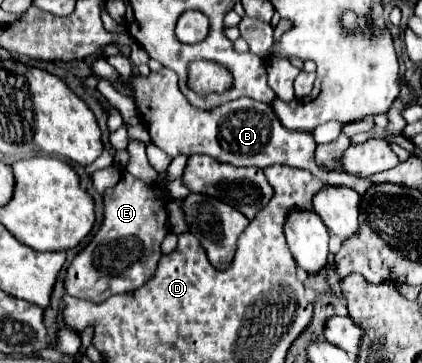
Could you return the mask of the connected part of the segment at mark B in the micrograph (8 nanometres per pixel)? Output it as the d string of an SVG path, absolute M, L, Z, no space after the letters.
M116 54L106 58L108 64L118 72L120 80L126 82L132 90L132 100L138 110L146 118L146 128L152 136L152 142L162 148L172 158L178 154L208 154L220 162L228 162L234 166L258 166L266 168L272 164L284 164L292 168L306 168L314 172L322 180L330 180L332 185L344 185L360 194L376 186L372 180L362 180L345 173L327 172L316 166L314 162L314 148L316 142L310 134L304 132L290 132L278 124L272 108L264 102L254 102L250 98L238 98L226 102L214 110L200 110L192 106L184 94L178 90L176 76L168 68L158 72L150 72L142 76L132 70L132 64L126 56Z

